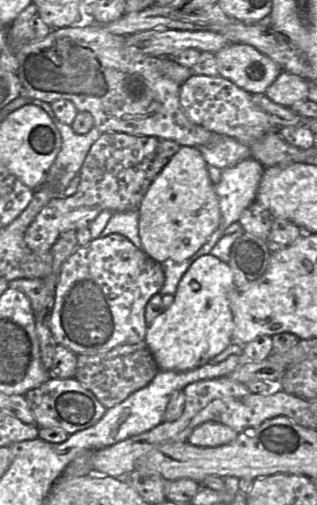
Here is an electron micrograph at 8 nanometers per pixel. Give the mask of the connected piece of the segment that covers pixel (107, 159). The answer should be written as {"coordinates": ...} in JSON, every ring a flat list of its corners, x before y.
{"coordinates":[[120,132,101,134,80,168,77,192,69,197,54,198,43,207,25,232,27,247,35,252,49,251,62,234,88,227,103,210,126,212,139,209,153,179,180,147,172,140,153,136]]}

